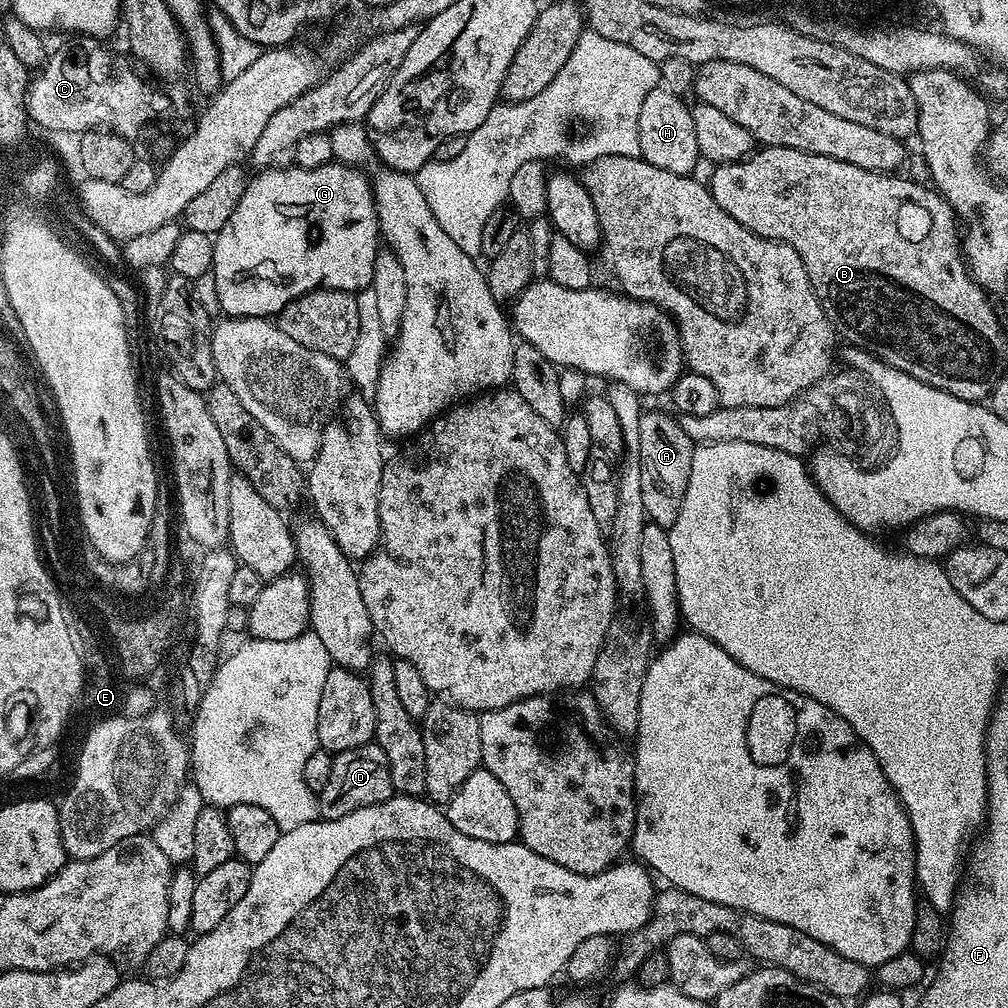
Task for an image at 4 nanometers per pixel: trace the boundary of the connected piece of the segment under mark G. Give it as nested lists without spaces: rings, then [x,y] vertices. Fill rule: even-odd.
[[[329,162],[317,168],[301,168],[299,166],[285,166],[283,168],[266,168],[257,171],[256,177],[249,179],[244,186],[244,193],[234,209],[229,222],[222,226],[220,232],[214,236],[212,249],[212,270],[215,285],[218,290],[218,302],[220,311],[225,317],[233,316],[263,316],[275,317],[290,301],[304,296],[307,292],[313,292],[316,288],[333,288],[356,294],[361,289],[369,287],[374,274],[374,262],[378,249],[382,244],[380,234],[380,220],[376,217],[376,203],[372,197],[372,181],[366,175],[363,176],[359,167],[339,162]]]

